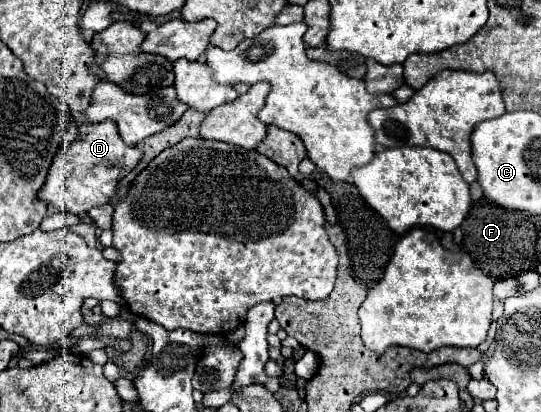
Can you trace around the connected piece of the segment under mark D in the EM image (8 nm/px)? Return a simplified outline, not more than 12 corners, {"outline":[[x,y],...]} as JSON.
{"outline":[[112,120],[80,124],[38,198],[82,216],[142,152]]}

